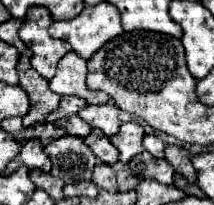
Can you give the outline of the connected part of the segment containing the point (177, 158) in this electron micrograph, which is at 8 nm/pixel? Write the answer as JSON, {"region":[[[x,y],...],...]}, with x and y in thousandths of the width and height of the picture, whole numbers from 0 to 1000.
{"region":[[[776,712],[776,780],[879,888],[916,888],[916,829],[907,829],[907,810],[888,790],[888,741],[869,722],[850,722],[850,712]]]}

